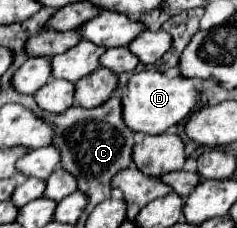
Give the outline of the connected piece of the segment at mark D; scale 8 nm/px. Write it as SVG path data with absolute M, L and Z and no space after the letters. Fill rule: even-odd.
M142 71L134 73L126 85L128 95L122 95L122 119L124 125L134 133L160 135L174 127L178 121L186 119L200 101L200 91L194 87L194 81L186 77L166 77L160 71Z

